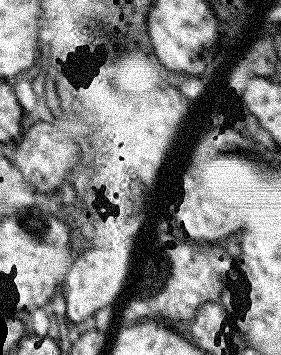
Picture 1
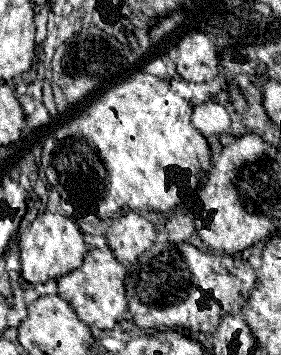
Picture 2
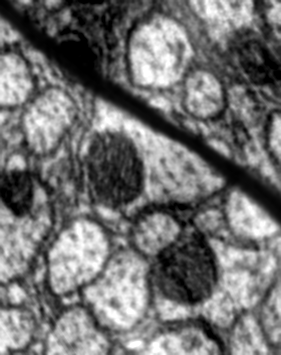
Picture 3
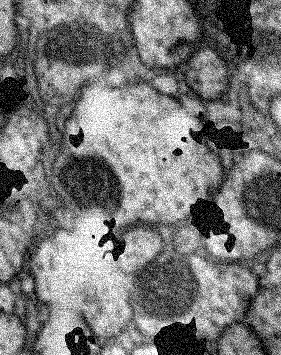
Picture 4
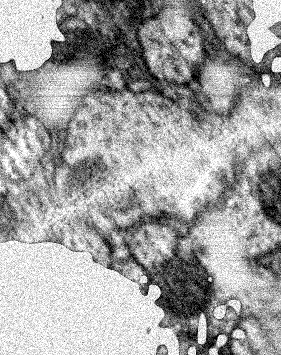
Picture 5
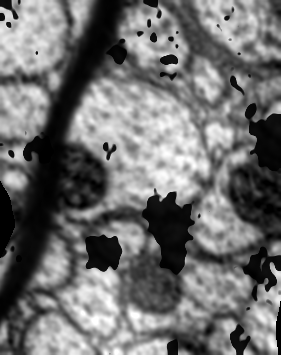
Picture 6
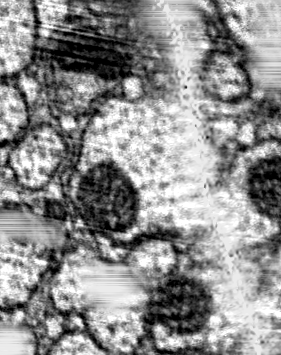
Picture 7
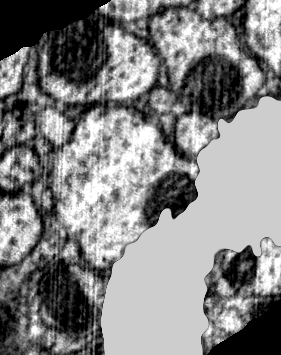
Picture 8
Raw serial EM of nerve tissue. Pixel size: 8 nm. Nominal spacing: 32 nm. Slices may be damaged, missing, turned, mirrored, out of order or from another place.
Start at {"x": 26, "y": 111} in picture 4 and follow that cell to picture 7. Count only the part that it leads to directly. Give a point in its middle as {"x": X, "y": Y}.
{"x": 34, "y": 160}

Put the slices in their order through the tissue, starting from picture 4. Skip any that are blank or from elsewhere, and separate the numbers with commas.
4, 1, 2, 3, 8, 5, 6, 7

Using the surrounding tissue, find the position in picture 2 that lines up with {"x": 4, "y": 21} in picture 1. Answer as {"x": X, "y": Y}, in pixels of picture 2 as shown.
{"x": 0, "y": 22}

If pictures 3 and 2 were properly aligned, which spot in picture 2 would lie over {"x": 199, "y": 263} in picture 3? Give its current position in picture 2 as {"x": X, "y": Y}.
{"x": 174, "y": 270}

